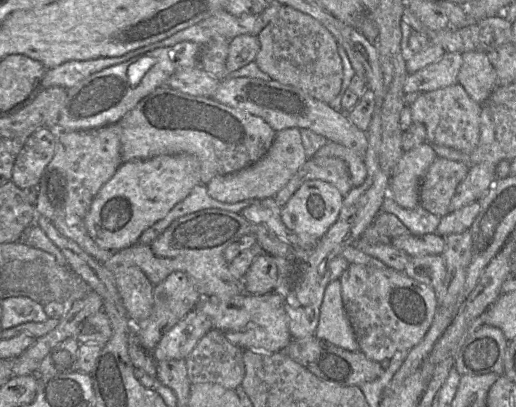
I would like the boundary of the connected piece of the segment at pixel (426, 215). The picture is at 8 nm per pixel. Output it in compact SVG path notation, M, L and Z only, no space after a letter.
M389 193L381 205L381 211L394 214L414 235L436 233L442 218L421 206L405 209Z

